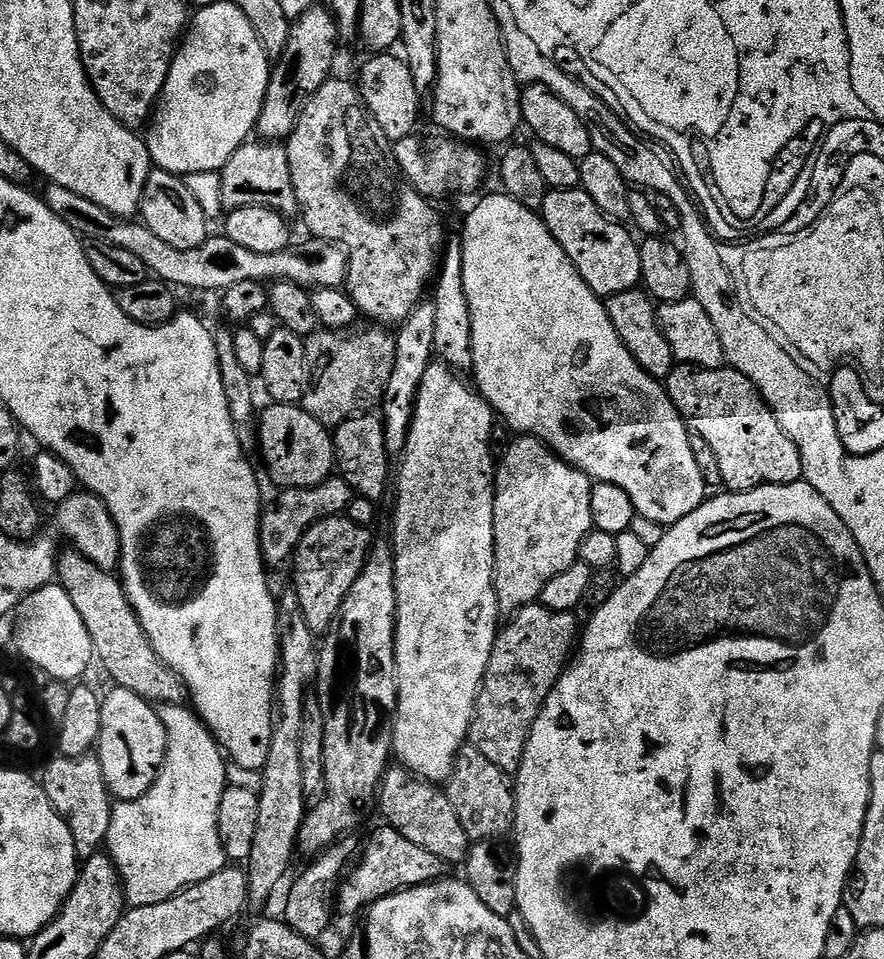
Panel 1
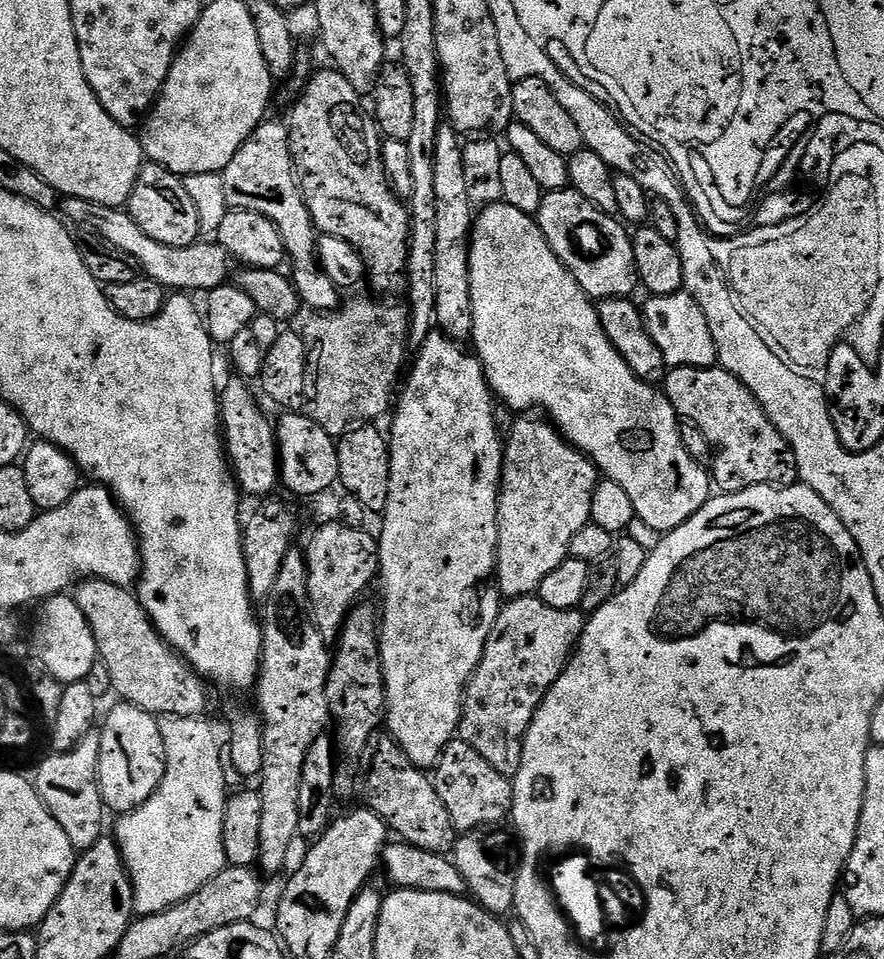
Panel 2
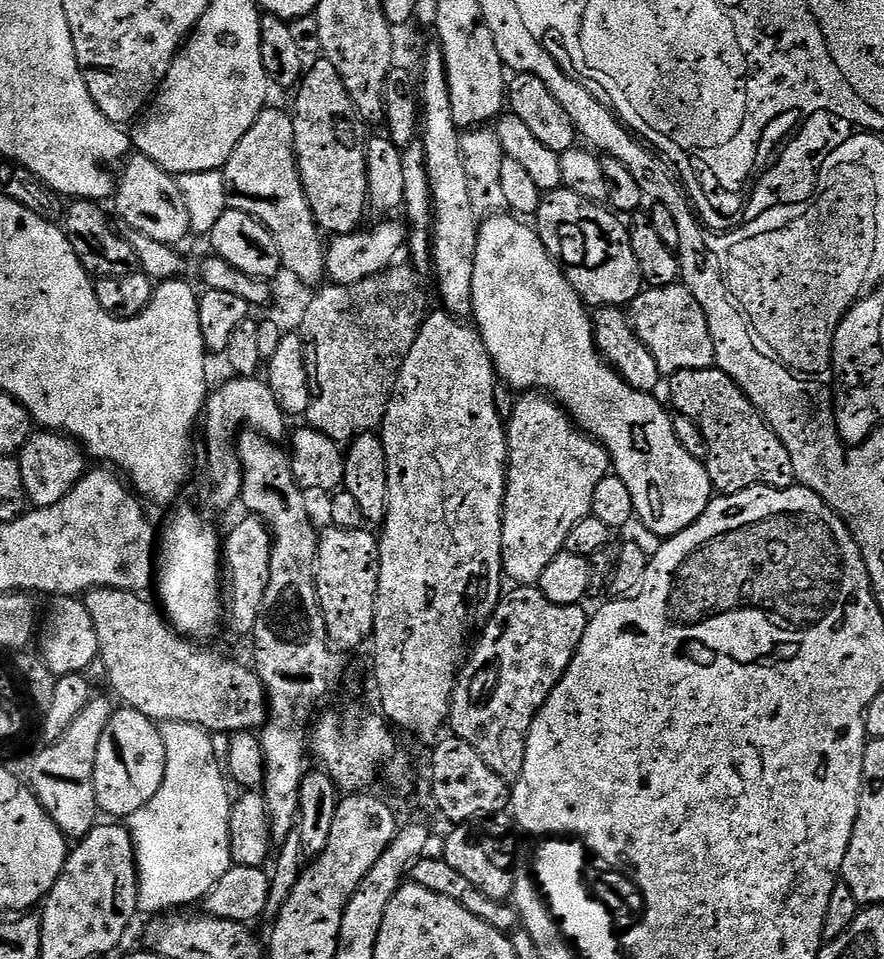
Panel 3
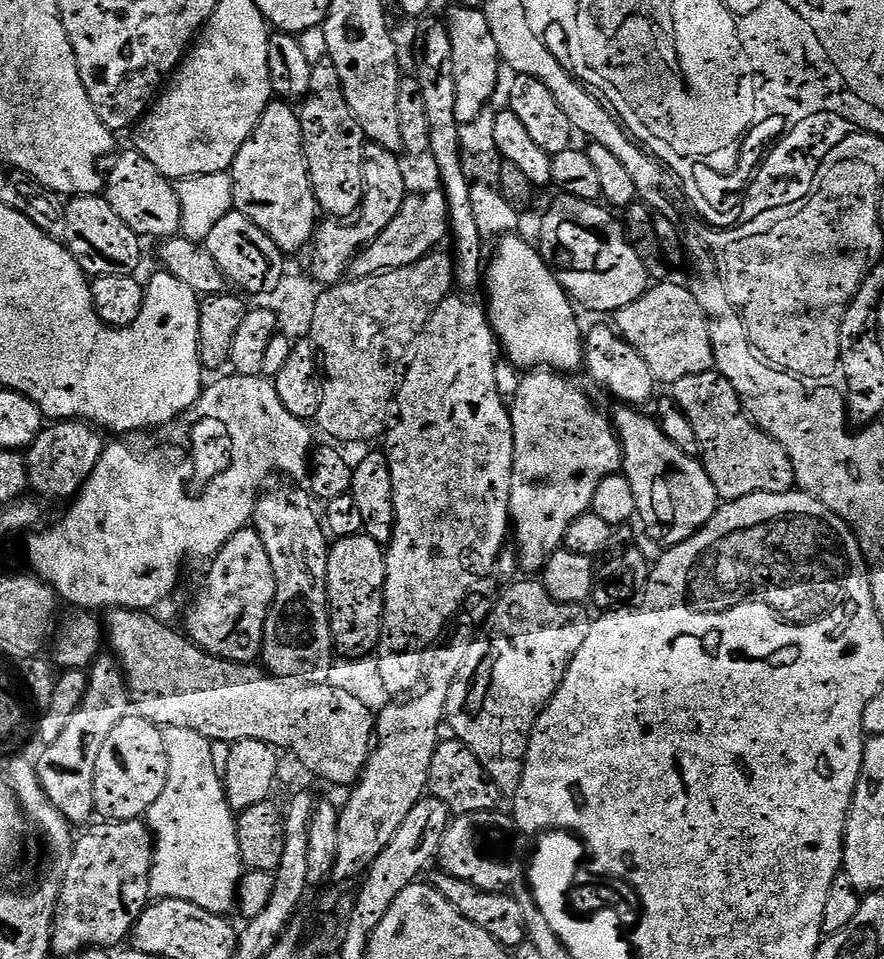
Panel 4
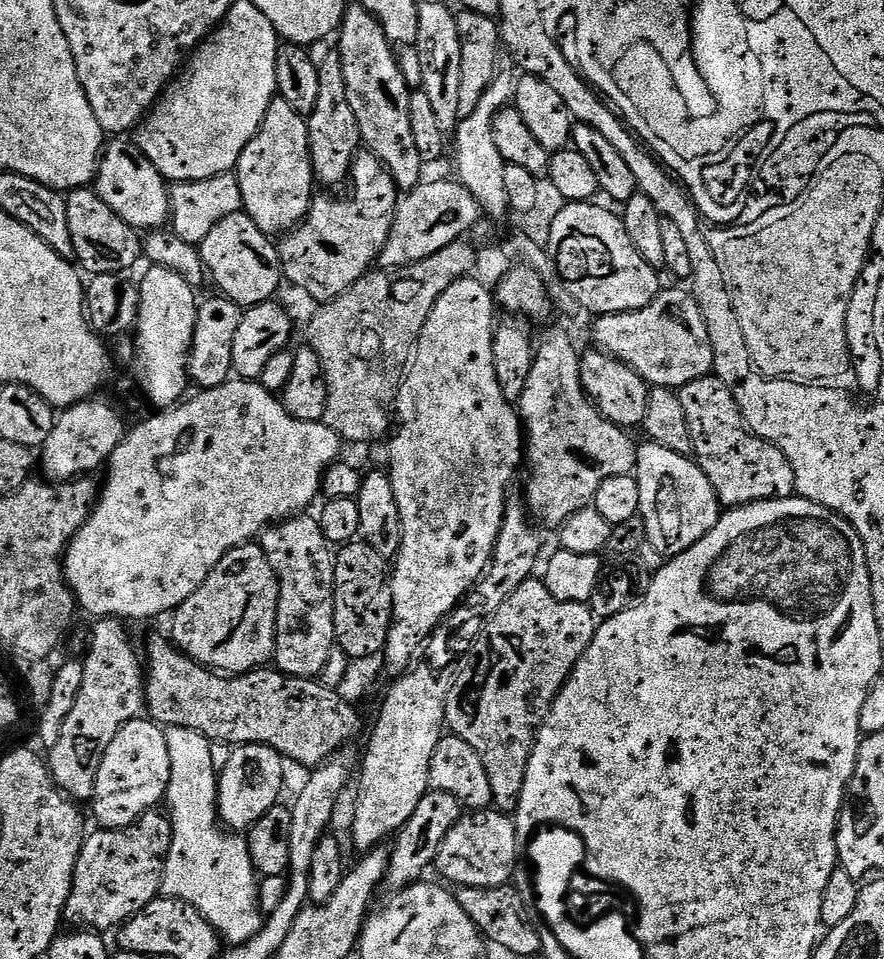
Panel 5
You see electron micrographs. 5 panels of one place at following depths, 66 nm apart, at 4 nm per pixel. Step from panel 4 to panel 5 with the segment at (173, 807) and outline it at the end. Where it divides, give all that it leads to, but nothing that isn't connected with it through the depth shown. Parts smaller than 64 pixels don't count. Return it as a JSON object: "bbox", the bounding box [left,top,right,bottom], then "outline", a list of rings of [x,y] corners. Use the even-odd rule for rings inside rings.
{"bbox":[163,728,251,904],"outline":[[[164,728],[164,737],[170,750],[170,782],[166,793],[167,815],[170,817],[172,825],[172,851],[168,853],[168,859],[164,865],[164,887],[163,891],[167,895],[183,900],[188,896],[186,902],[189,904],[204,892],[200,884],[208,884],[212,880],[212,872],[220,872],[220,888],[228,888],[228,872],[236,876],[236,872],[248,872],[248,862],[251,854],[244,856],[244,849],[248,847],[247,839],[240,834],[229,834],[218,823],[218,801],[216,799],[216,789],[218,787],[218,763],[212,757],[213,741],[208,740],[200,732],[195,732],[189,728]]]}

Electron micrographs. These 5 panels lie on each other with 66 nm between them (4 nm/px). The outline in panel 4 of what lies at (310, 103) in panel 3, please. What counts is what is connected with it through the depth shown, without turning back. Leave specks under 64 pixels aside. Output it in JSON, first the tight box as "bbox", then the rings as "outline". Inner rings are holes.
{"bbox":[298,62,364,218],"outline":[[[331,62],[313,63],[310,92],[298,108],[308,177],[319,211],[328,218],[352,218],[364,202],[364,131],[358,126]]]}

